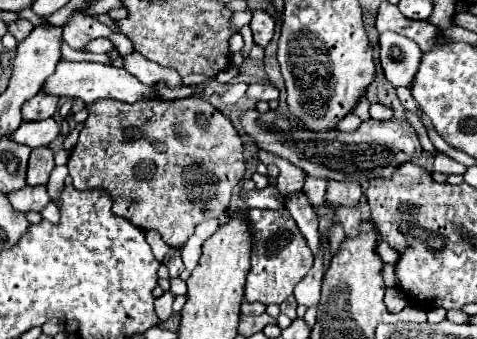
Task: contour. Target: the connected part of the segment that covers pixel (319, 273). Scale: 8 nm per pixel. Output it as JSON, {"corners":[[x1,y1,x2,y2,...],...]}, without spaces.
{"corners":[[320,246,320,252,314,256,314,264,310,272,294,288,293,296,298,305,308,308,318,306,322,276,324,276,324,248]]}

